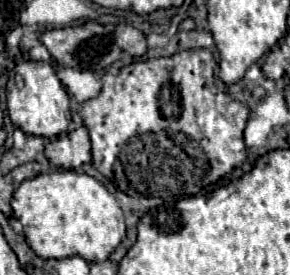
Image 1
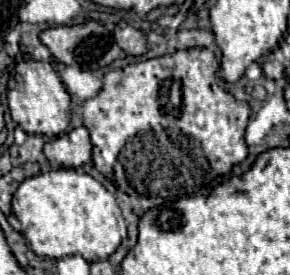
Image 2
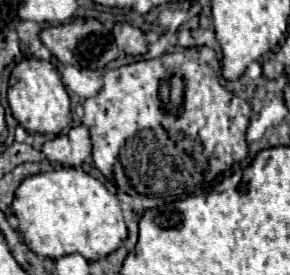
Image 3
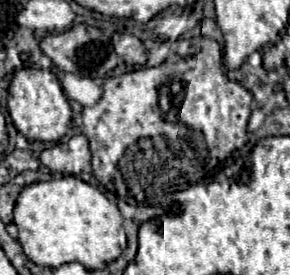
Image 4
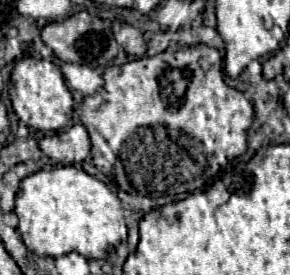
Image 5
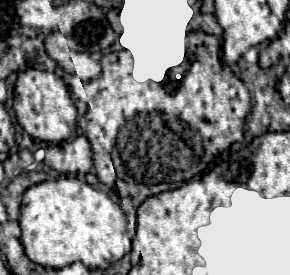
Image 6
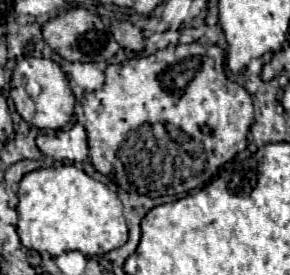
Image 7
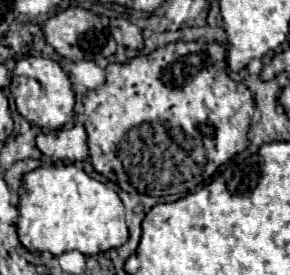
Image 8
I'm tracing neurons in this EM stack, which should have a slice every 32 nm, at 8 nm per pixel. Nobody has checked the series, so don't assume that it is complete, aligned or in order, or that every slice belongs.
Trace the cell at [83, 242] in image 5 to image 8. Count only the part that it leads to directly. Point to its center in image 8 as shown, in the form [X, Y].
[61, 210]

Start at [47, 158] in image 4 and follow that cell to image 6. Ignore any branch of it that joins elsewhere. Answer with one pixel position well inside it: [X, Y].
[75, 158]

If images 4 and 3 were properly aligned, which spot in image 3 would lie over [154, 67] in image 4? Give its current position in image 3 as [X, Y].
[155, 57]

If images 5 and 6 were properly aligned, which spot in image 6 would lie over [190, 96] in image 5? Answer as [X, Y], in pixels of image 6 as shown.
[187, 84]

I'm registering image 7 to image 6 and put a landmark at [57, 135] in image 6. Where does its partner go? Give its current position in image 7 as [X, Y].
[54, 123]

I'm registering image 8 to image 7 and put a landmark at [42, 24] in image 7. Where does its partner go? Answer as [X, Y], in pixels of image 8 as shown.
[42, 24]

